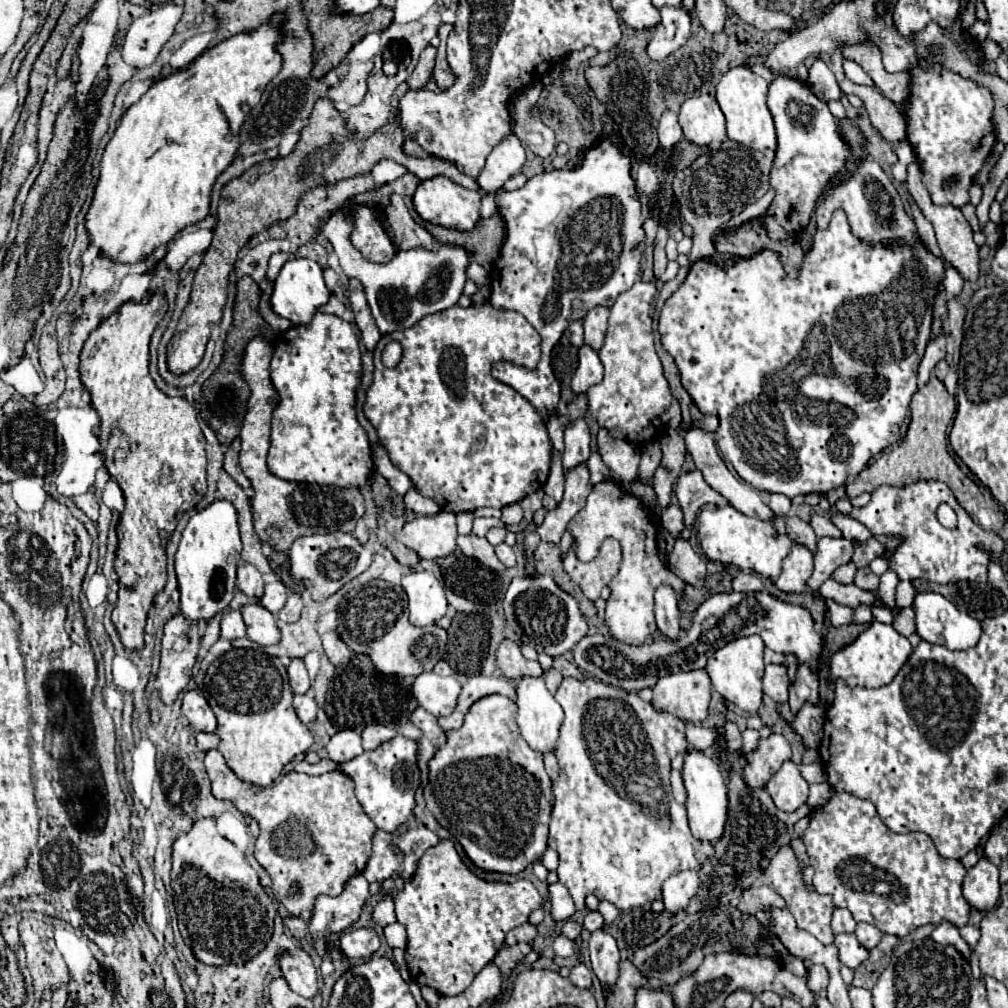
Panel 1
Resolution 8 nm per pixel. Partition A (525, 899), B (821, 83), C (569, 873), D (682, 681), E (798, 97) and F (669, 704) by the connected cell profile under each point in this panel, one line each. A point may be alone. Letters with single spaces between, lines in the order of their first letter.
A
B
C
D F
E

